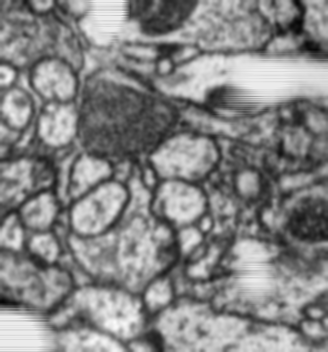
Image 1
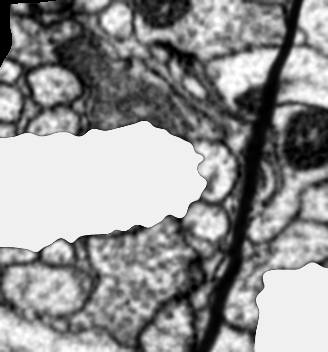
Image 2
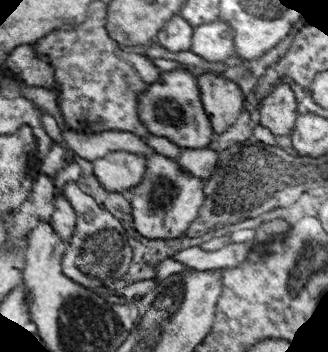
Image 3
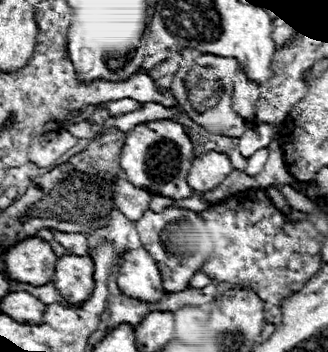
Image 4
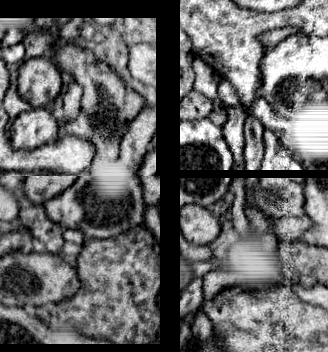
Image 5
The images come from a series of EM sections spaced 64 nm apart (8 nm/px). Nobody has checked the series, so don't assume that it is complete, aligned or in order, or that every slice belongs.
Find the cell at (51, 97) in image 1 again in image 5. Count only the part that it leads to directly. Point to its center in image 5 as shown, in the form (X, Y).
(39, 82)

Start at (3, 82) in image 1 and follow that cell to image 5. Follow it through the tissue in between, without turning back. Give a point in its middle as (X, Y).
(12, 55)

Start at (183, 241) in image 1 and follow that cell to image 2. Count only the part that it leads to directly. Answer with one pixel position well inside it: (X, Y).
(210, 265)

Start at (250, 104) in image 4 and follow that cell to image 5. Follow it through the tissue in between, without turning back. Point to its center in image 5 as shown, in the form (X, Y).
(287, 229)

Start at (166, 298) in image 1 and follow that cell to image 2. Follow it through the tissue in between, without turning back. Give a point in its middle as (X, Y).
(168, 344)

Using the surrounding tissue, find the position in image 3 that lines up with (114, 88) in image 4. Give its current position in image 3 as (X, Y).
(183, 273)

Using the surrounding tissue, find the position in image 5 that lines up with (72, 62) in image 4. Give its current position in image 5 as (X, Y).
(269, 48)

